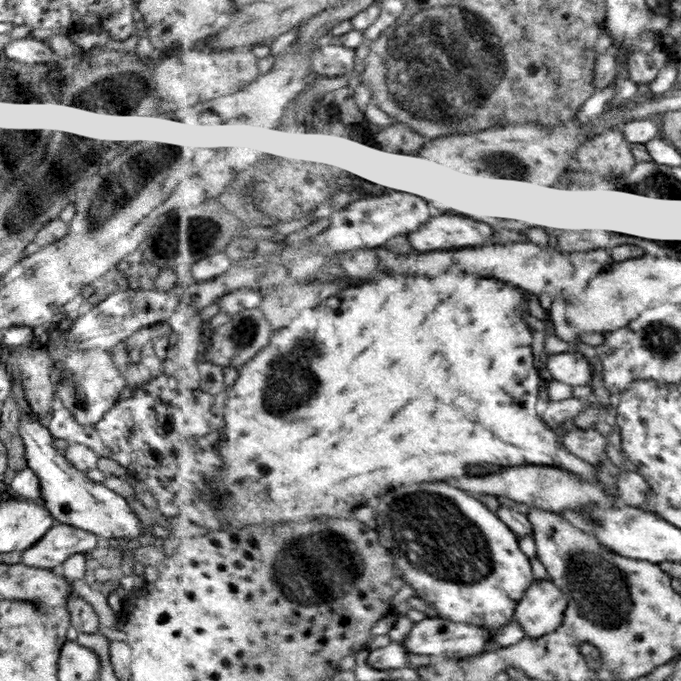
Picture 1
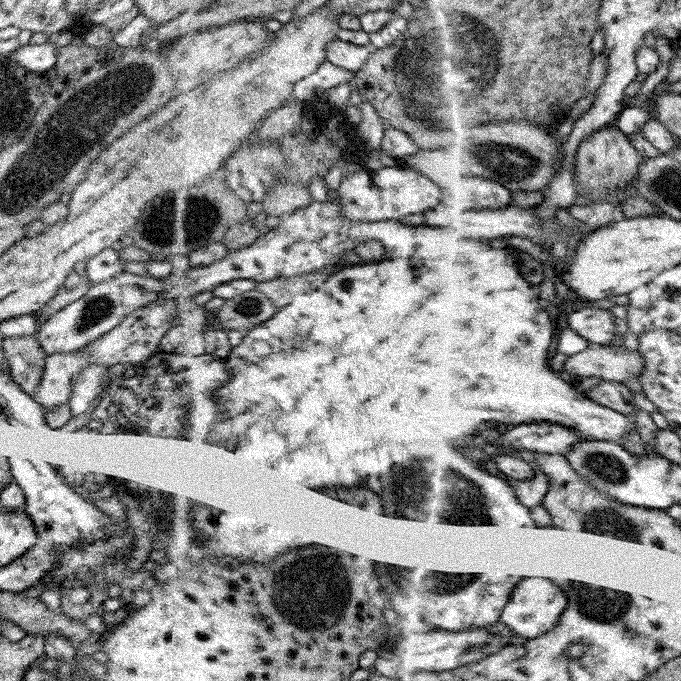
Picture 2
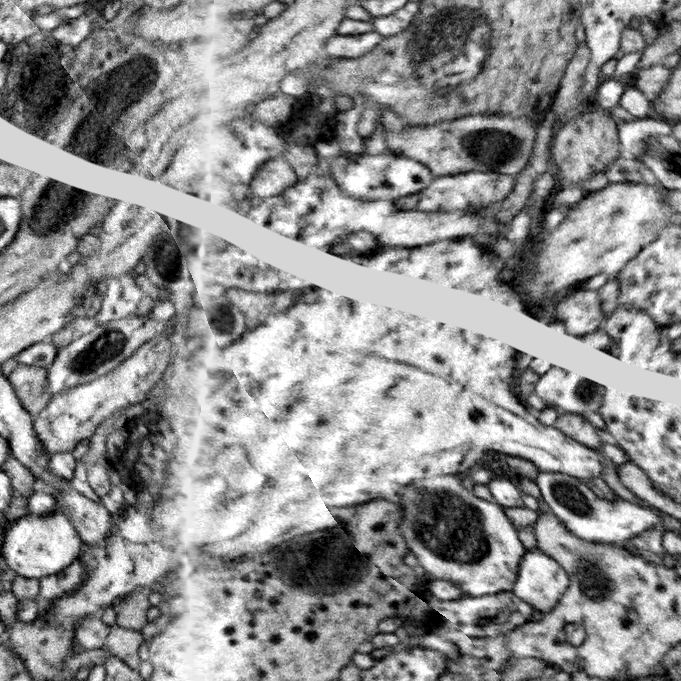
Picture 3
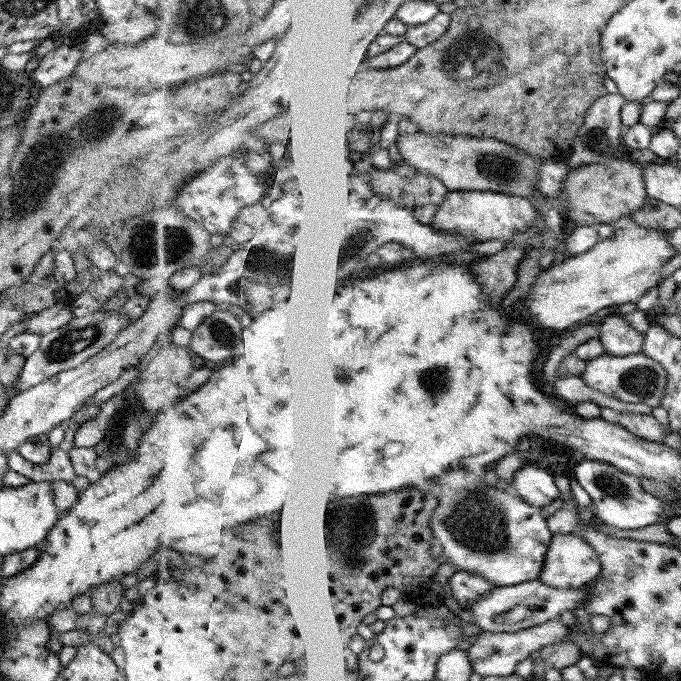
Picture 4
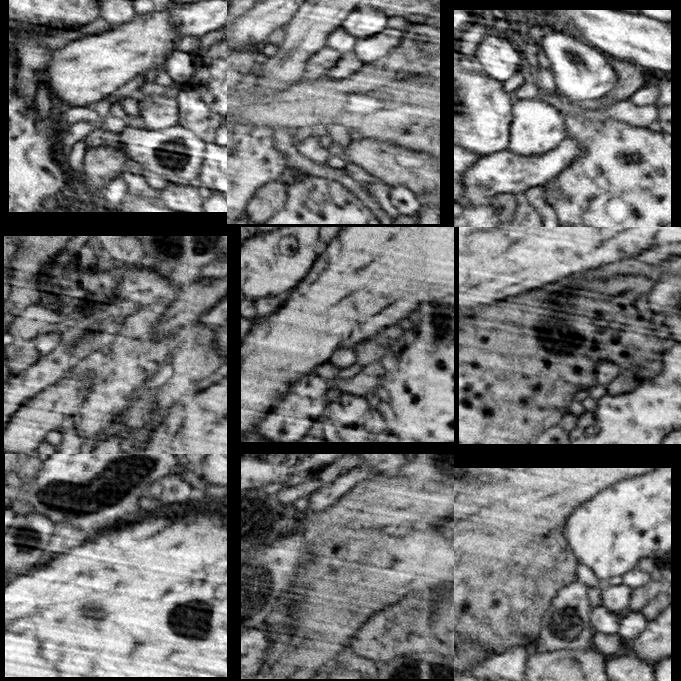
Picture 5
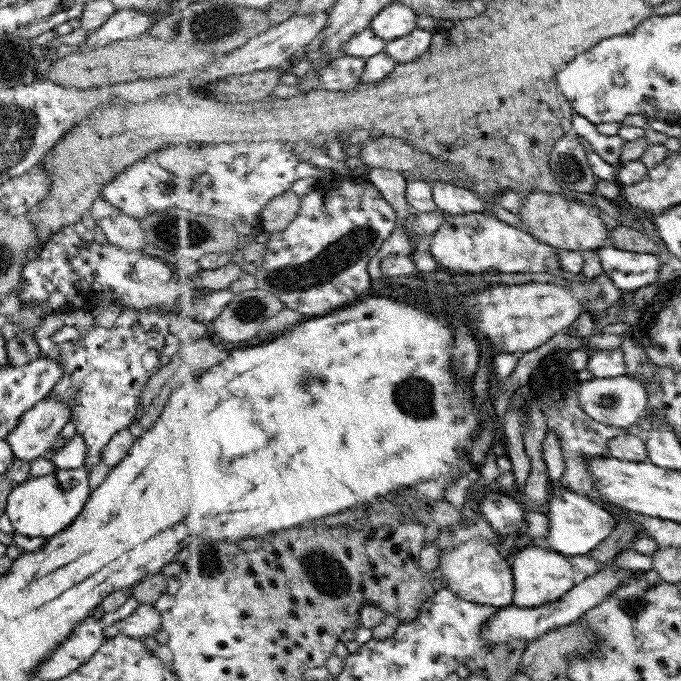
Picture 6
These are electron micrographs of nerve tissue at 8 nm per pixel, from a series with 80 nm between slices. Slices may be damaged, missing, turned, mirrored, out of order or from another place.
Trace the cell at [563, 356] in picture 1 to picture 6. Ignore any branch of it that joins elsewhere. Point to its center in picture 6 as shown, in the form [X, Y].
[612, 363]

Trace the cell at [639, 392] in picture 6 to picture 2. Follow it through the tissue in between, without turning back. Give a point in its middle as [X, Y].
[613, 363]

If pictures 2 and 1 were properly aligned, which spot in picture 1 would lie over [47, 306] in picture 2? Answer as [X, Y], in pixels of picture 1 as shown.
[54, 321]

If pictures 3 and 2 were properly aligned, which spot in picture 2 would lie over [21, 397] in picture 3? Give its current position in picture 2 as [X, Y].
[11, 367]

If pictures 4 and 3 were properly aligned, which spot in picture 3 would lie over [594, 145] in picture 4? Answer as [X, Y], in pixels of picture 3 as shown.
[567, 108]

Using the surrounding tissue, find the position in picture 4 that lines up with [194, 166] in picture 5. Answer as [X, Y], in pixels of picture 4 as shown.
[662, 394]

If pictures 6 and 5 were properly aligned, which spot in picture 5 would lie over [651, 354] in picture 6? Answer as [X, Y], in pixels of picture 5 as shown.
[211, 105]

